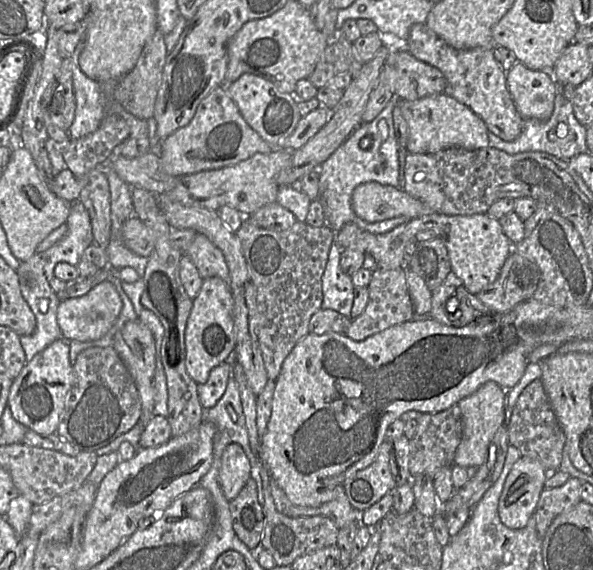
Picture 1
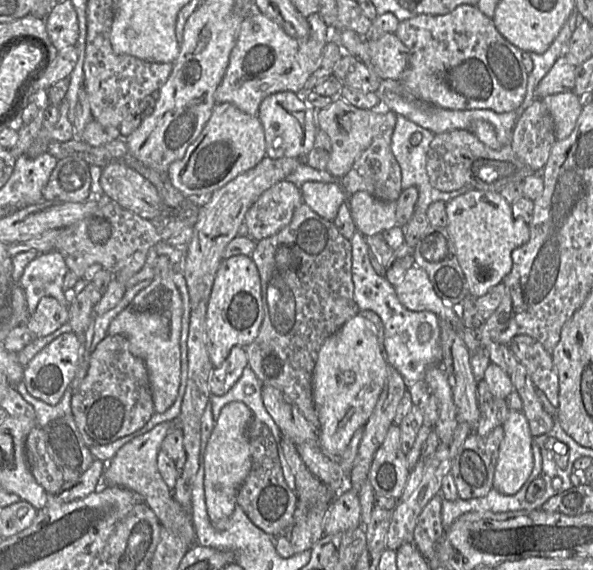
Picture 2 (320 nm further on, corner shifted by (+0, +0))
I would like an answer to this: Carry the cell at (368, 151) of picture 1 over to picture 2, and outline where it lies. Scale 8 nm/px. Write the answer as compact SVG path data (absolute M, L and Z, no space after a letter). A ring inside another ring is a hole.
M398 114L396 125L391 138L392 152L401 168L401 185L402 189L407 189L415 186L418 189L418 201L416 203L415 212L426 213L429 206L436 201L448 202L455 197L462 194L461 190L454 190L451 192L442 192L432 187L426 171L426 159L429 146L435 134L430 130L419 126L405 116ZM419 132L422 134L420 143L413 146L410 142L412 134Z

